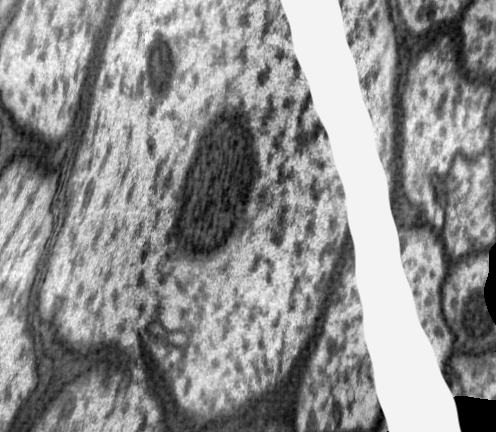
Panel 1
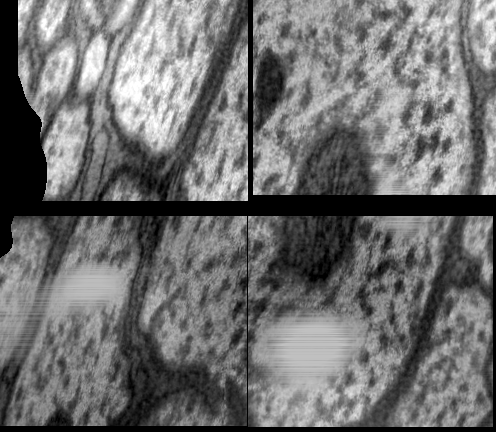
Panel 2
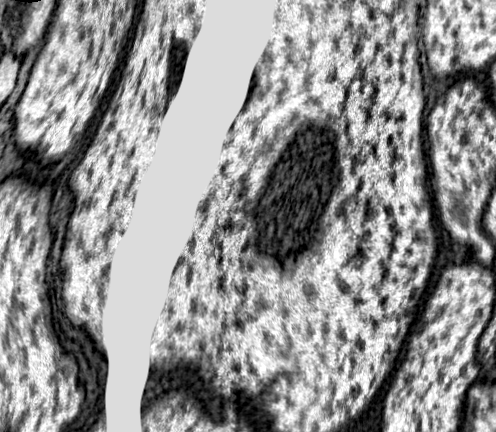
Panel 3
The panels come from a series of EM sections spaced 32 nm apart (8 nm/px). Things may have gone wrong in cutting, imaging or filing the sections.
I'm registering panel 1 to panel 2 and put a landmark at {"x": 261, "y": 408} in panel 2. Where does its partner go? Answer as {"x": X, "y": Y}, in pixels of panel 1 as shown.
{"x": 180, "y": 373}

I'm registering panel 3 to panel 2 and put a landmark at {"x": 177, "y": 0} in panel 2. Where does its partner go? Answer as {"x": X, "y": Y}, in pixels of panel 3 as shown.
{"x": 86, "y": 17}

